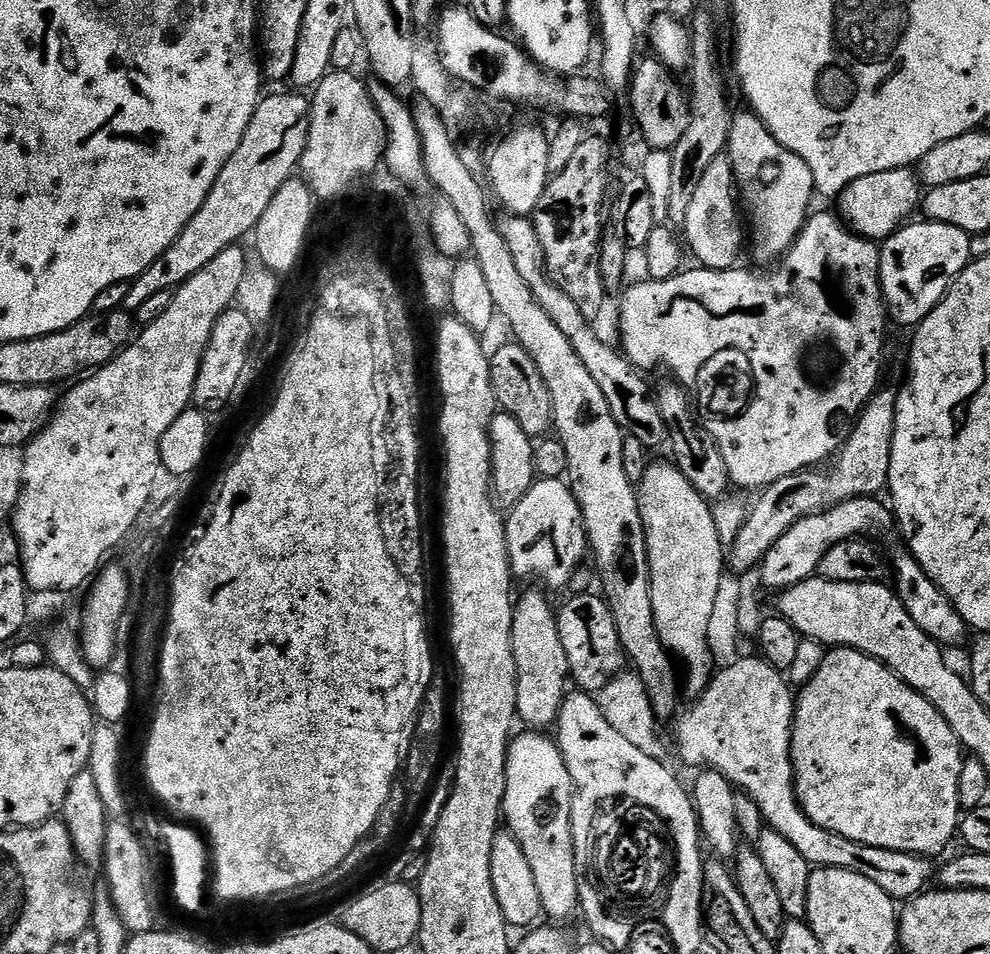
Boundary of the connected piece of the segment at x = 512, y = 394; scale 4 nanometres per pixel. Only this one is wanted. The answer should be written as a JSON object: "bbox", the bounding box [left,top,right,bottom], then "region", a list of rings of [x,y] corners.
{"bbox":[490,342,553,438],"region":[[[515,342],[504,344],[490,356],[490,382],[494,386],[496,403],[503,411],[517,420],[522,430],[531,438],[544,438],[553,431],[550,390],[538,374],[538,366],[526,354],[526,350]]]}

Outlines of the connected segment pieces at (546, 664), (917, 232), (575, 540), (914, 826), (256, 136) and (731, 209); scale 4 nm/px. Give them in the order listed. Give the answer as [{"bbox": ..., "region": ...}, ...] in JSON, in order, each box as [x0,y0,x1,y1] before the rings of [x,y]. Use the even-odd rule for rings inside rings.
[{"bbox":[512,592,570,730],"region":[[[528,592],[515,601],[512,610],[512,649],[516,663],[516,715],[525,720],[532,730],[553,727],[570,684],[568,659],[556,625],[554,604],[543,596],[545,593]]]},{"bbox":[879,223,973,326],"region":[[[905,223],[879,245],[880,288],[884,291],[886,312],[900,324],[919,326],[942,302],[953,282],[972,263],[973,237],[949,224]]]},{"bbox":[504,478,590,589],"region":[[[560,478],[537,479],[526,491],[525,496],[507,513],[504,529],[513,577],[517,581],[541,580],[545,589],[566,587],[571,582],[572,575],[579,570],[584,556],[586,560],[590,552],[582,510],[574,498],[571,487]]]},{"bbox":[792,646,962,858],"region":[[[843,646],[833,647],[831,650],[825,651],[822,666],[818,666],[818,672],[814,674],[814,678],[810,678],[810,682],[806,682],[799,689],[798,695],[794,700],[794,711],[792,714],[792,779],[796,785],[796,797],[802,806],[802,810],[806,814],[806,818],[810,818],[810,822],[814,822],[818,826],[822,826],[822,830],[830,830],[834,834],[842,834],[842,838],[850,838],[850,842],[858,842],[866,846],[874,846],[882,850],[898,850],[899,852],[913,852],[919,856],[929,858],[935,857],[935,852],[940,852],[952,840],[952,835],[957,835],[962,809],[960,807],[960,799],[958,798],[958,774],[960,773],[960,765],[962,763],[962,745],[960,740],[954,734],[954,730],[950,730],[950,726],[946,722],[946,718],[942,718],[942,714],[938,714],[936,707],[930,703],[925,696],[918,694],[905,680],[899,680],[893,672],[886,667],[883,662],[876,659],[875,656],[867,656],[864,652],[859,652],[853,648],[845,648]]]},{"bbox":[123,91,312,314],"region":[[[299,91],[280,92],[277,96],[265,95],[254,110],[254,118],[250,118],[250,126],[246,126],[246,134],[242,134],[242,142],[238,142],[238,150],[230,154],[230,162],[222,166],[210,194],[206,194],[206,202],[190,218],[186,230],[178,234],[178,238],[141,276],[128,284],[128,293],[124,299],[123,311],[135,314],[138,306],[159,292],[172,292],[185,284],[206,262],[214,262],[222,250],[237,247],[244,235],[255,233],[256,224],[266,214],[266,206],[282,190],[287,180],[293,179],[299,169],[300,159],[308,145],[310,130],[310,114],[312,106],[307,95]]]},{"bbox":[682,158,746,270],"region":[[[726,158],[718,159],[700,179],[694,193],[694,202],[690,202],[686,222],[682,225],[682,236],[686,241],[687,251],[691,255],[692,252],[696,255],[697,265],[714,270],[737,267],[739,260],[736,259],[740,256],[740,247],[743,244],[745,247],[746,244],[746,236],[744,240],[744,232],[740,229],[740,216],[742,220],[732,164]],[[736,204],[738,209],[736,209]]]}]

